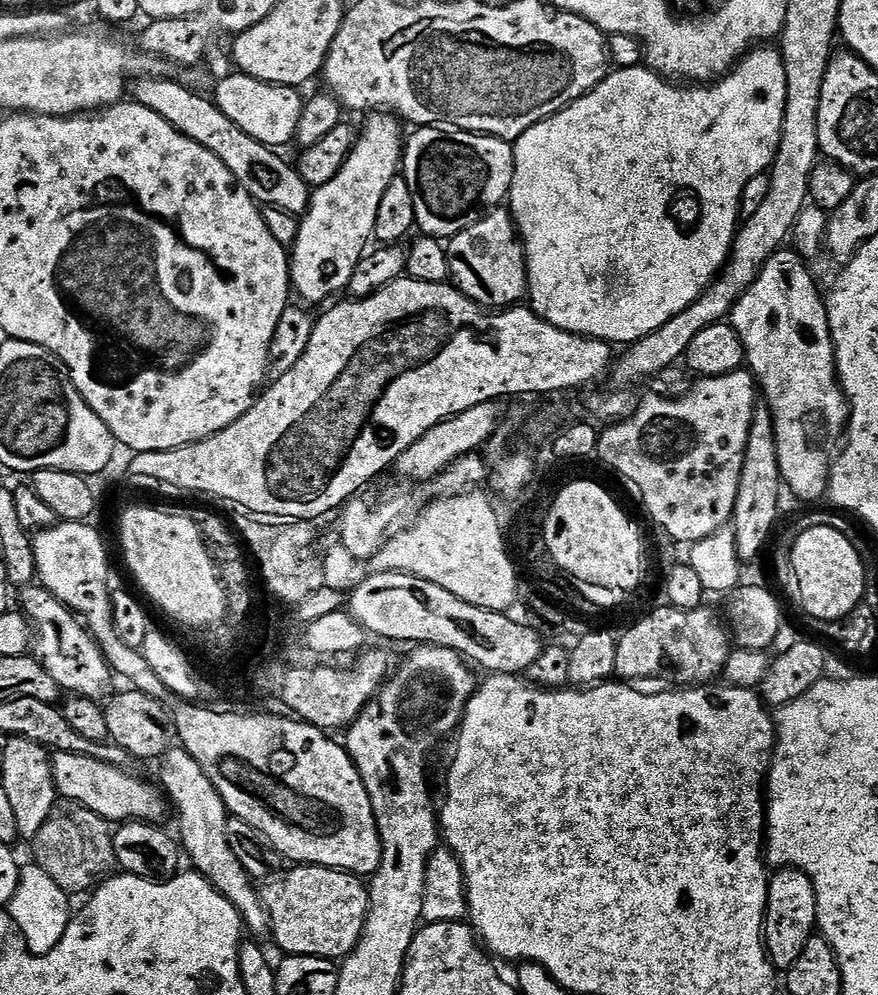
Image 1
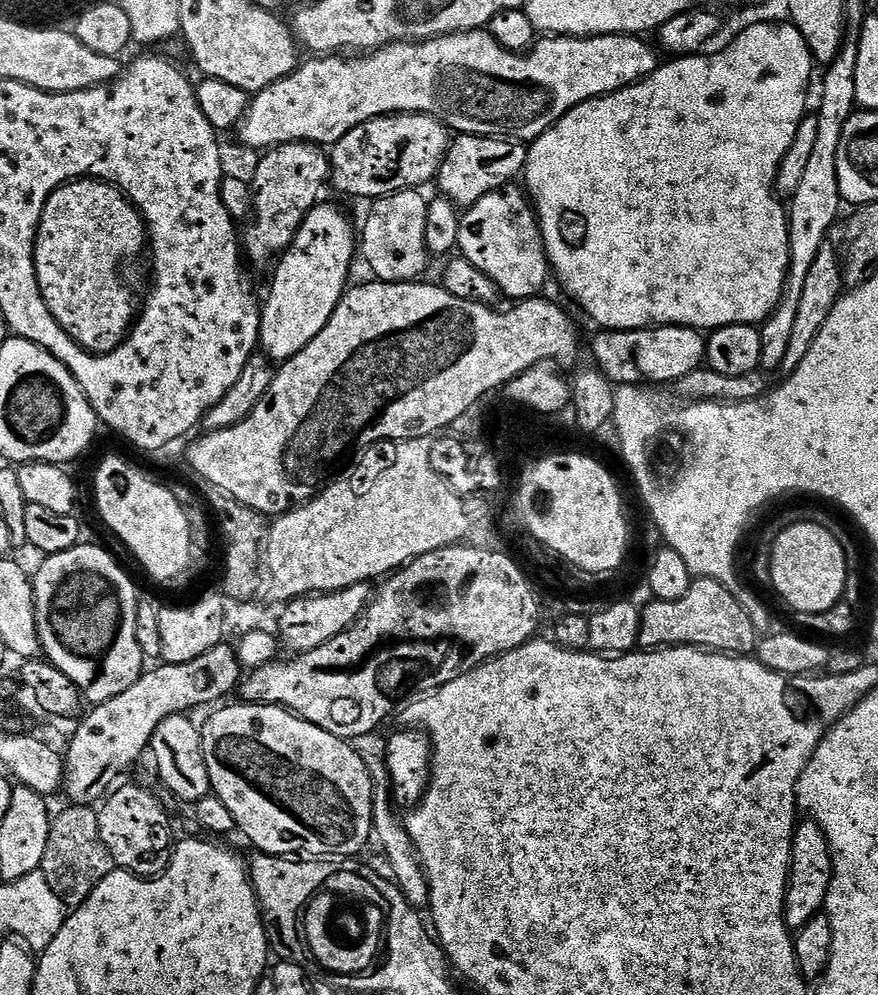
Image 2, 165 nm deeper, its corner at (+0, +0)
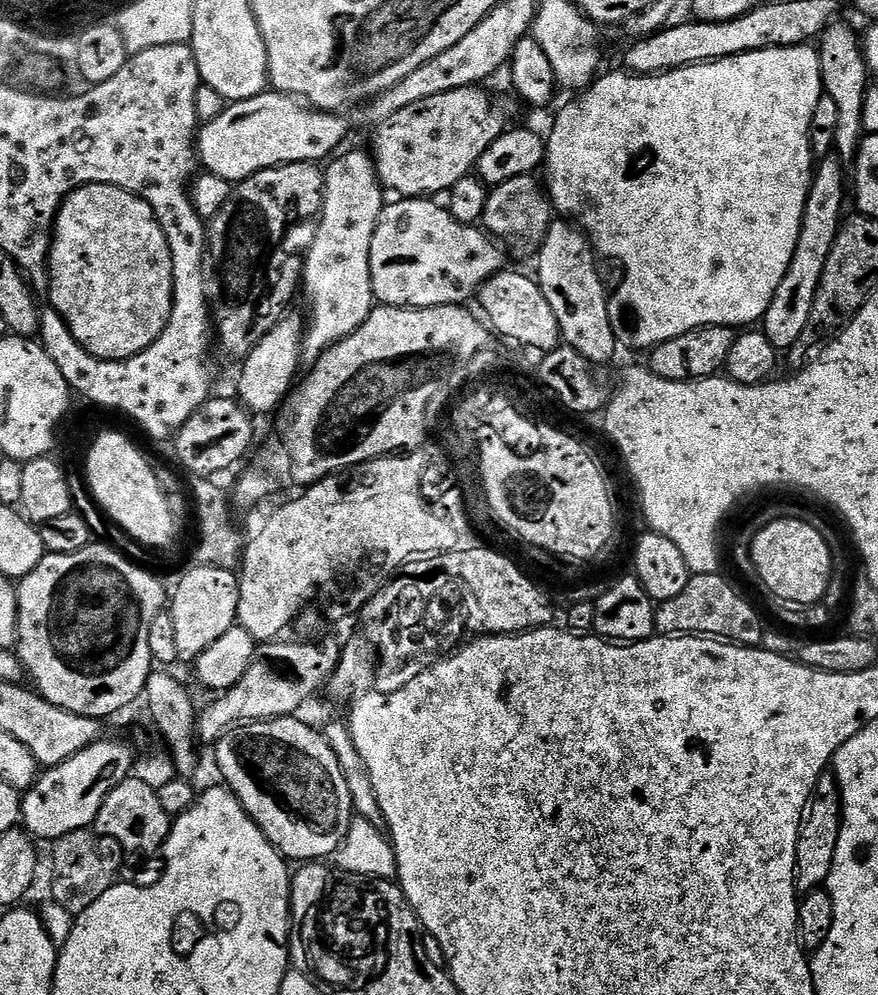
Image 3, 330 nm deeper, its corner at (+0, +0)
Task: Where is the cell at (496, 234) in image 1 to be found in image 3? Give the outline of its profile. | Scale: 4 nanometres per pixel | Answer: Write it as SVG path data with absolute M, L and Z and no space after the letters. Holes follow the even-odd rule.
M535 175L519 176L510 178L510 182L495 185L489 191L482 221L483 227L497 241L503 242L505 245L513 244L516 248L525 248L526 251L532 253L539 249L554 219L552 201L545 185L541 181L539 184L536 179Z

